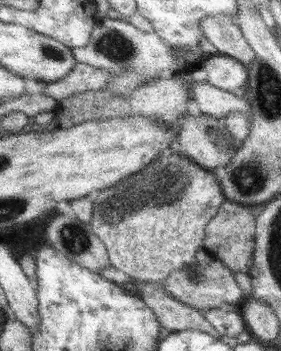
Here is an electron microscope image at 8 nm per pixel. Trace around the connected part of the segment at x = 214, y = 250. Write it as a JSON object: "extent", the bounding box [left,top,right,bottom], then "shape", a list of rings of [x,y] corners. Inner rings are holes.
{"extent":[203,199,257,273],"shape":[[[225,199],[217,210],[216,216],[213,216],[211,222],[205,226],[203,249],[229,270],[248,273],[255,244],[255,223],[257,223],[257,215],[250,207]]]}

